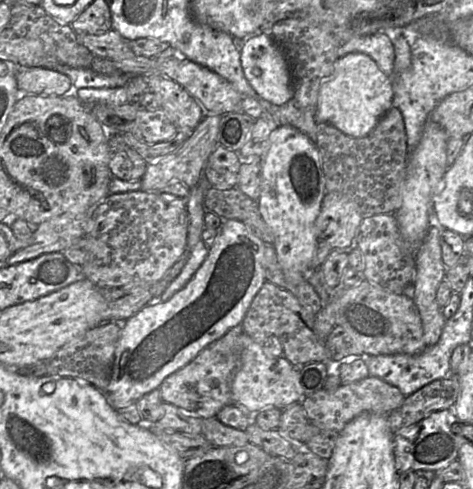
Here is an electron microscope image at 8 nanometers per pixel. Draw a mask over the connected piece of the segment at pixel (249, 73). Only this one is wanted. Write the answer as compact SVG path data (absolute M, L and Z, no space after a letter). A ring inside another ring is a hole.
M259 33L248 37L241 41L239 49L244 75L261 98L275 105L285 104L293 98L294 88L287 56L269 33Z

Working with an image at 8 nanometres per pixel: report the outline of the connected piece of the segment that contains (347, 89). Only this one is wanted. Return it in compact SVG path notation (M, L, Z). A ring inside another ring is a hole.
M351 53L335 62L332 74L321 84L315 118L318 123L331 124L347 136L363 138L392 107L391 78L367 54Z

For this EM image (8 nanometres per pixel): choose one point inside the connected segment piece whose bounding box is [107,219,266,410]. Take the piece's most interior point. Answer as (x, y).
(162, 337)

